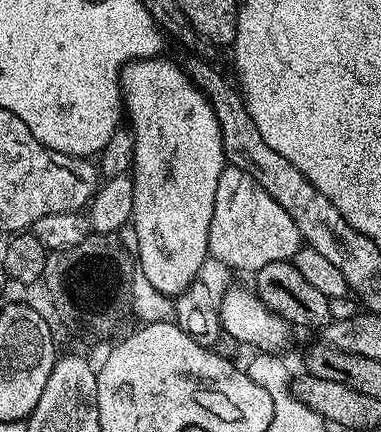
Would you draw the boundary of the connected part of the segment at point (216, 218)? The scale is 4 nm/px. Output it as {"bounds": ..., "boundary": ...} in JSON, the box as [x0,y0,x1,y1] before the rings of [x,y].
{"bounds":[208,165,302,272],"boundary":[[[231,165],[220,172],[208,232],[209,257],[213,261],[215,258],[234,270],[257,272],[264,268],[264,264],[293,259],[302,245],[302,237],[292,216],[288,216],[288,212],[284,212],[284,208],[280,208],[280,204],[276,204],[260,184],[256,184],[250,173]]]}

